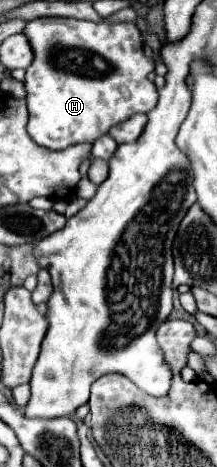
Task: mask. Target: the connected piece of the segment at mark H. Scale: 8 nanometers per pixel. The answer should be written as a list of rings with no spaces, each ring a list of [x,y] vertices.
[[[45,17],[29,21],[23,33],[35,53],[25,77],[29,109],[27,133],[35,143],[55,151],[75,143],[93,143],[133,113],[147,113],[157,105],[157,87],[147,79],[147,75],[155,69],[155,63],[145,55],[143,37],[135,23],[93,23],[81,19]]]

